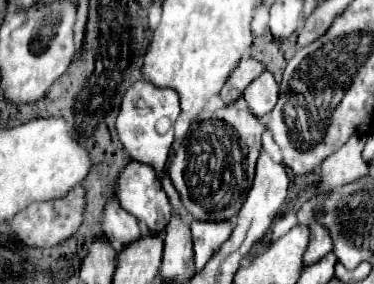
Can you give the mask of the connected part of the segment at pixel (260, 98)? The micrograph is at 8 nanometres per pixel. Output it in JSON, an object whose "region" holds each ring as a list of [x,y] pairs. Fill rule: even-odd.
{"region":[[[265,71],[259,79],[255,79],[255,83],[251,83],[251,87],[247,87],[243,97],[249,103],[249,111],[255,117],[261,117],[275,107],[279,97],[279,85],[275,77],[269,71]]]}

